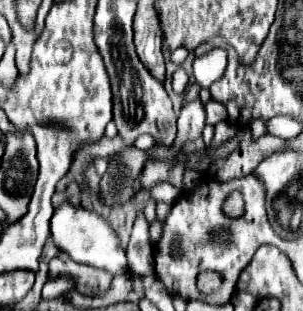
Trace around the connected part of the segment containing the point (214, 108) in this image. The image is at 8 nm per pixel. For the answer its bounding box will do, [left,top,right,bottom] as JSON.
[204,101,227,125]

